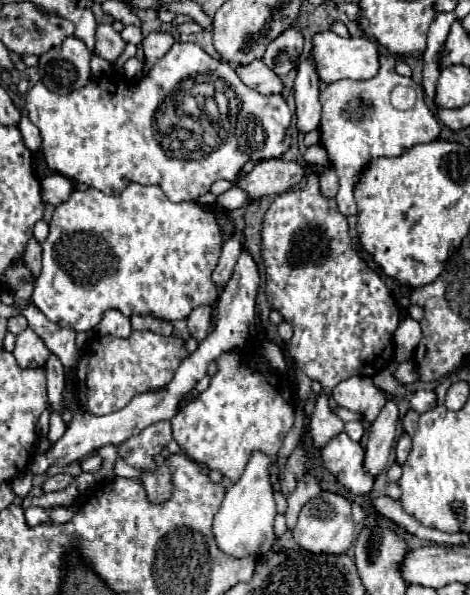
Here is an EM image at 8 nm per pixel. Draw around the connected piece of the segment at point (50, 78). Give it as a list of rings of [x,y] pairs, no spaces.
[[[75,35],[67,37],[59,47],[49,49],[39,57],[39,75],[45,87],[55,93],[69,93],[85,87],[91,79],[91,53]]]

